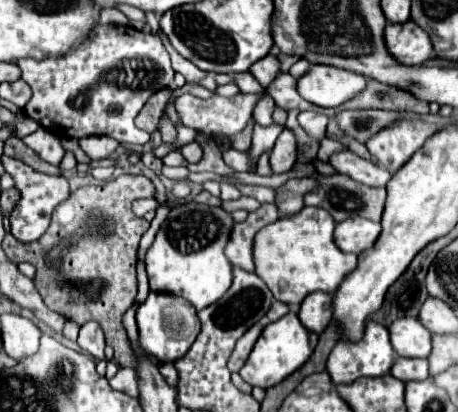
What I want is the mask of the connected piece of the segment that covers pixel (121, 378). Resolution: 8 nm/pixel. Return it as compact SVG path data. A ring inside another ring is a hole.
M120 368L118 374L110 380L110 386L114 390L120 390L120 392L126 392L130 396L139 395L138 384L136 384L136 372L132 368Z

